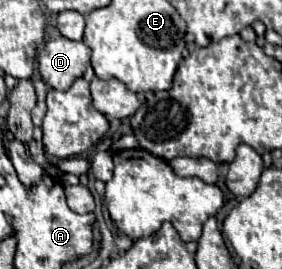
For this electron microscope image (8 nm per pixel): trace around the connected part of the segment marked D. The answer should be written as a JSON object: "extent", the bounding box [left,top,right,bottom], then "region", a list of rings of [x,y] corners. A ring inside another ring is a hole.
{"extent":[38,37,90,91],"region":[[[66,37],[50,39],[38,53],[38,71],[46,83],[66,91],[74,79],[82,77],[90,63],[90,47],[84,41]]]}

